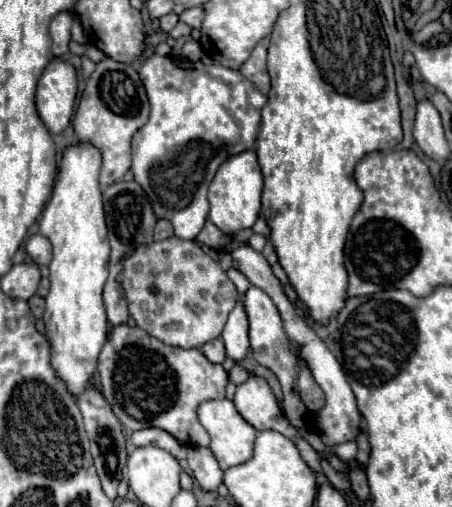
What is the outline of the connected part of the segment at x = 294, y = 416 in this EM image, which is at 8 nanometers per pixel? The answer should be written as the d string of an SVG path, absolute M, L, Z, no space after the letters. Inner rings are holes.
M249 287L249 291L245 293L243 297L243 303L245 303L245 311L247 311L247 317L249 317L249 339L251 339L251 349L253 349L253 355L255 359L269 367L281 381L281 387L283 387L283 405L285 405L285 415L287 419L297 427L301 429L305 423L303 423L303 415L305 415L305 405L303 401L299 399L299 391L295 389L295 383L297 383L297 375L299 375L299 365L297 365L297 357L291 353L291 347L289 347L289 339L283 331L283 321L281 321L281 315L277 311L277 307L273 305L271 297L257 289L257 287Z

